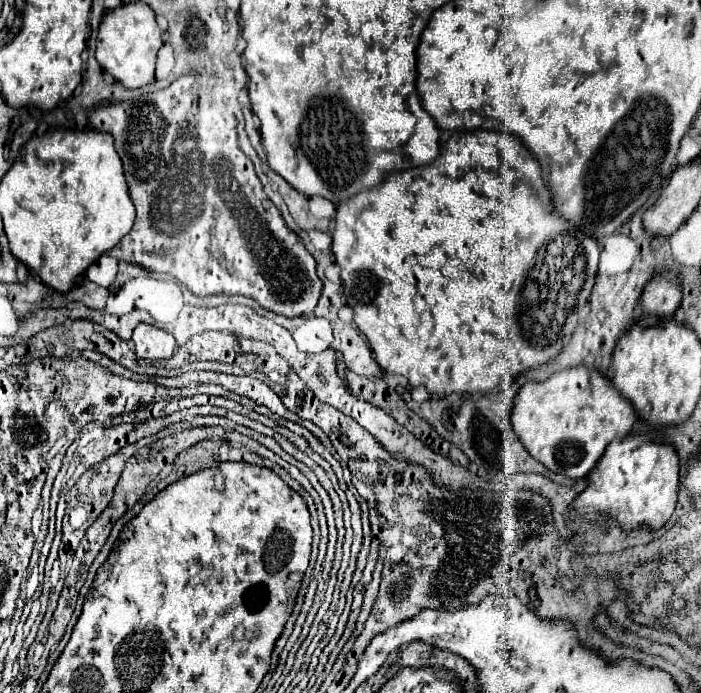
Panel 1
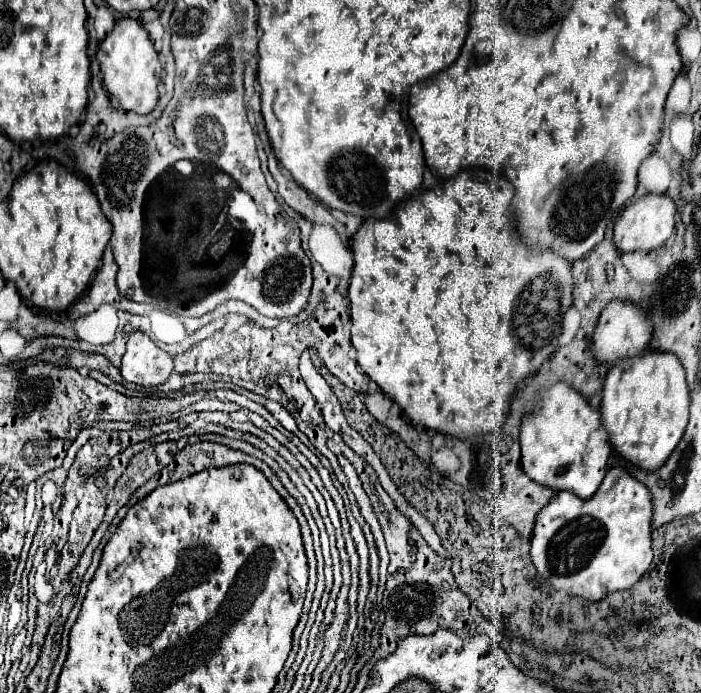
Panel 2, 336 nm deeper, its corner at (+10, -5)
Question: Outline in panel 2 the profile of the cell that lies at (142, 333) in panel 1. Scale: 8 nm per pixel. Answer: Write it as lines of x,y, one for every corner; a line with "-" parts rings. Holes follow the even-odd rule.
134,332
128,338
120,374
126,382
138,386
158,386
172,372
172,356
158,348
144,332

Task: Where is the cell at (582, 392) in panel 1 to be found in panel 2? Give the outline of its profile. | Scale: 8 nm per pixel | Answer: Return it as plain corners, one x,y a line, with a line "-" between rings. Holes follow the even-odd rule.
556,382
538,392
538,408
520,422
522,468
538,484
572,490
578,498
590,498
600,488
608,456
612,452
608,432
600,430
602,414
568,382

